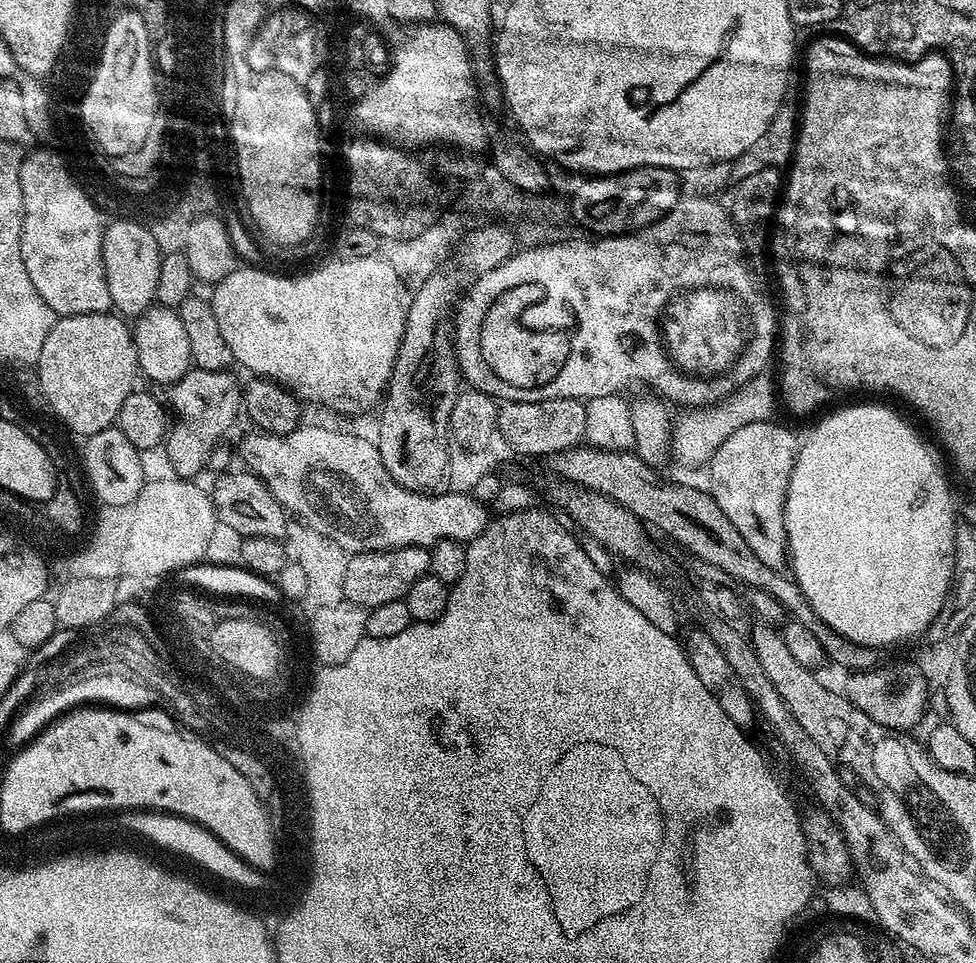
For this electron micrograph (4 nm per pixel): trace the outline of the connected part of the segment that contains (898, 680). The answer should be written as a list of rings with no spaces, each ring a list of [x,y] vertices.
[[[916,662],[888,664],[885,668],[873,666],[865,672],[853,672],[847,678],[849,680],[846,695],[849,702],[858,706],[862,714],[874,718],[874,722],[878,722],[883,728],[912,730],[908,728],[914,727],[923,718],[930,685]]]

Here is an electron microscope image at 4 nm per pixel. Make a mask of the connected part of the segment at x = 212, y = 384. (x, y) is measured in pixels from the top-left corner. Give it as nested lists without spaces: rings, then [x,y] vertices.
[[[192,367],[178,383],[167,389],[167,403],[170,405],[170,412],[174,419],[171,421],[166,437],[166,449],[168,448],[168,460],[172,463],[171,470],[177,477],[196,478],[200,471],[208,464],[216,443],[227,434],[236,420],[236,415],[242,412],[242,384],[232,377],[231,371],[219,372],[218,370],[202,370]]]

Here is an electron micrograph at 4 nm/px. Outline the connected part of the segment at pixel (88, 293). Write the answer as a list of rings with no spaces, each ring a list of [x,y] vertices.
[[[40,146],[29,151],[20,167],[20,185],[22,186],[22,206],[24,221],[22,222],[22,262],[26,262],[26,274],[30,274],[30,282],[34,282],[34,290],[42,294],[42,302],[50,306],[57,317],[74,314],[98,314],[112,308],[110,286],[106,286],[106,274],[102,262],[102,238],[106,227],[100,221],[100,208],[80,187],[79,181],[69,171],[63,155],[59,151],[47,152],[47,147]]]

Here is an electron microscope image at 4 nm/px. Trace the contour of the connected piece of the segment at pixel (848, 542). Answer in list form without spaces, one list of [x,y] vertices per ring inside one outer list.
[[[856,404],[856,405],[854,405],[854,406],[853,406],[853,408],[840,408],[840,409],[838,409],[838,410],[837,410],[837,412],[832,412],[832,413],[830,413],[830,414],[829,414],[829,416],[828,416],[828,417],[826,417],[826,418],[825,418],[825,420],[820,420],[820,421],[818,421],[818,422],[817,422],[817,424],[816,424],[816,429],[814,429],[814,430],[813,430],[813,432],[812,432],[812,433],[810,433],[810,434],[809,434],[809,436],[808,436],[808,437],[806,437],[806,438],[805,438],[805,440],[804,440],[804,437],[803,437],[803,440],[802,440],[802,443],[801,443],[801,444],[800,444],[800,445],[799,445],[799,448],[798,448],[798,451],[797,451],[797,454],[796,454],[796,465],[795,465],[795,466],[794,466],[794,470],[793,470],[793,471],[792,471],[792,473],[791,473],[791,474],[790,474],[790,486],[789,486],[789,487],[788,487],[788,493],[787,493],[787,494],[786,494],[786,502],[785,502],[785,503],[784,503],[784,525],[785,525],[785,526],[786,526],[786,534],[787,534],[787,535],[788,535],[788,554],[789,554],[789,557],[790,557],[790,572],[791,572],[791,575],[792,575],[792,576],[793,576],[793,577],[794,577],[794,579],[795,579],[795,581],[796,581],[796,585],[797,585],[797,586],[799,586],[799,588],[800,588],[800,589],[801,589],[801,590],[802,590],[802,594],[806,594],[806,598],[807,598],[807,599],[808,599],[808,605],[809,605],[809,606],[810,606],[810,607],[811,607],[811,608],[812,608],[812,609],[813,609],[813,610],[814,610],[814,614],[818,614],[818,618],[822,618],[822,622],[826,622],[826,626],[830,626],[830,627],[831,627],[831,628],[833,628],[833,629],[834,629],[834,630],[836,630],[836,631],[837,631],[837,632],[838,632],[838,634],[842,634],[842,635],[843,635],[843,636],[845,636],[845,637],[846,637],[846,638],[850,638],[850,642],[858,642],[858,643],[859,643],[859,644],[861,644],[861,645],[862,645],[862,646],[870,646],[870,647],[871,647],[871,648],[873,648],[873,649],[874,649],[874,650],[880,650],[880,648],[884,648],[884,647],[886,647],[886,646],[887,646],[887,644],[900,644],[900,643],[902,643],[902,642],[903,642],[903,640],[912,640],[912,639],[914,639],[914,638],[915,638],[915,636],[918,636],[918,638],[920,638],[920,637],[923,637],[923,636],[924,636],[924,635],[925,635],[925,632],[926,632],[926,630],[927,630],[927,628],[928,628],[928,627],[929,627],[929,626],[930,626],[930,624],[931,624],[931,623],[933,623],[933,622],[934,622],[934,621],[935,621],[935,618],[936,618],[936,615],[937,615],[937,614],[939,614],[939,611],[940,611],[940,610],[942,610],[942,606],[943,606],[943,604],[944,604],[944,603],[945,603],[945,602],[946,602],[946,600],[947,600],[947,596],[948,596],[948,592],[949,592],[949,591],[950,591],[950,590],[951,590],[951,588],[952,588],[952,586],[953,586],[953,568],[954,568],[954,566],[955,566],[955,524],[956,524],[956,522],[957,522],[957,521],[958,521],[958,516],[957,516],[957,513],[956,513],[956,512],[955,512],[955,511],[954,511],[954,508],[953,508],[953,512],[952,512],[952,492],[951,492],[951,490],[950,490],[950,489],[948,489],[948,480],[947,480],[947,478],[946,478],[946,477],[944,477],[944,472],[943,472],[943,470],[942,470],[942,469],[940,469],[940,464],[939,464],[939,462],[938,462],[938,461],[936,461],[936,460],[935,460],[935,458],[934,458],[934,457],[932,457],[932,452],[931,452],[931,450],[930,450],[930,449],[928,449],[928,448],[927,448],[927,446],[926,446],[926,445],[924,445],[924,440],[923,440],[923,438],[922,438],[922,437],[920,437],[920,436],[919,436],[919,434],[918,434],[918,433],[916,433],[916,432],[915,432],[915,430],[914,430],[914,429],[912,429],[912,428],[911,428],[911,426],[910,426],[910,425],[908,425],[908,424],[907,424],[907,422],[906,422],[906,421],[904,421],[904,420],[903,420],[903,418],[902,418],[902,417],[900,417],[900,416],[899,416],[899,414],[898,414],[898,413],[896,413],[896,412],[895,412],[895,410],[894,410],[894,409],[892,409],[892,408],[883,408],[883,406],[882,406],[882,405],[880,405],[880,404]]]

